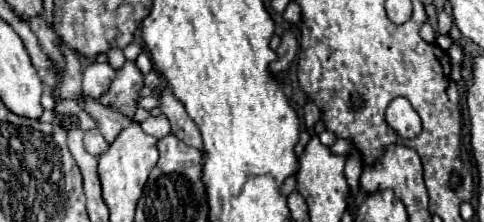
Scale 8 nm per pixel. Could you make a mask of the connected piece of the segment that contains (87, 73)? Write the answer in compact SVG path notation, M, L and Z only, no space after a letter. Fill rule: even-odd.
M90 64L84 70L84 82L82 82L82 92L86 96L98 98L100 94L104 94L104 90L108 90L112 78L116 76L116 70L110 68L110 64Z

